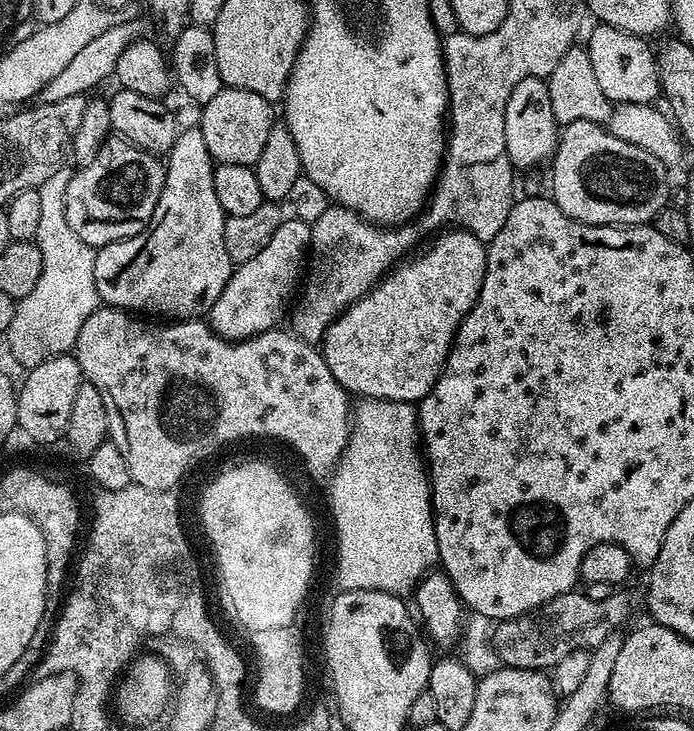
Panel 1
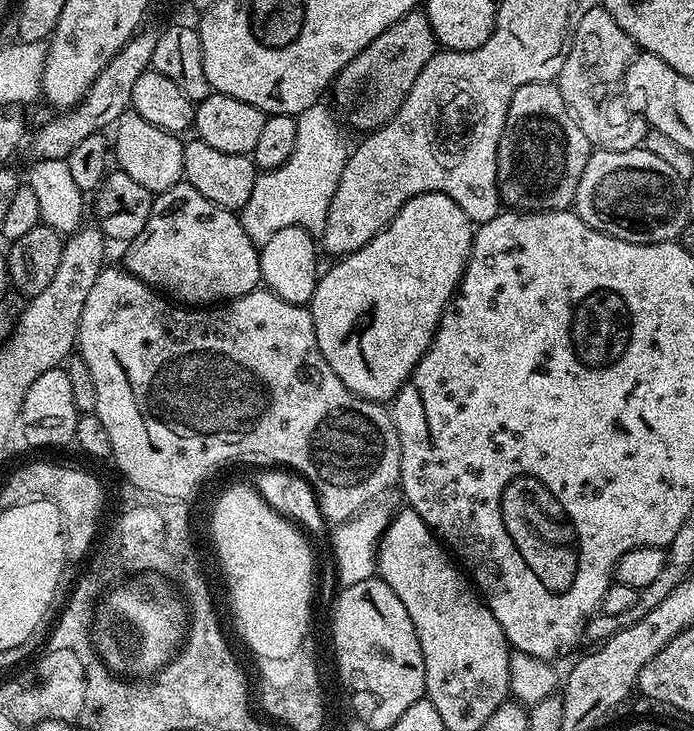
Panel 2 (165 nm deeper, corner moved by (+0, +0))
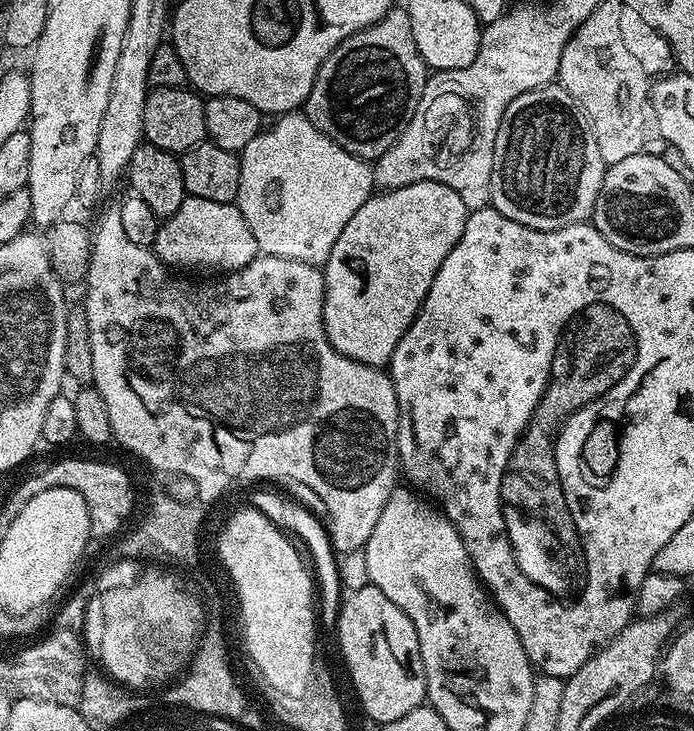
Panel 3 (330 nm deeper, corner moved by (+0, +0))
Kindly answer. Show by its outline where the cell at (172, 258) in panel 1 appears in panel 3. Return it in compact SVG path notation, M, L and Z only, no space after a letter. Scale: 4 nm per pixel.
M185 195L182 206L178 206L178 210L174 210L174 214L161 223L154 251L163 264L167 264L173 269L197 268L200 272L208 272L204 274L237 272L242 270L242 266L246 266L251 260L256 259L258 255L254 234L250 234L250 226L246 226L246 218L242 218L235 203L210 202L207 198L194 198L189 195Z

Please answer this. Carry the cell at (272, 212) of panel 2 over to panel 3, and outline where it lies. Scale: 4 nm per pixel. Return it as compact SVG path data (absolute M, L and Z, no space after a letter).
M294 111L281 115L277 120L280 121L273 128L265 127L254 138L254 142L250 142L250 146L246 146L238 153L240 157L240 173L238 174L238 194L234 203L239 208L242 218L246 218L246 226L250 226L250 234L254 234L254 242L263 255L294 258L307 264L322 266L330 258L330 250L334 250L334 242L338 242L338 234L342 234L346 222L350 222L350 218L354 218L358 206L362 206L373 196L376 173L369 161L358 159L357 156L350 154L342 146L338 146L338 142L334 142L326 134L322 134L322 130L318 130L318 126L314 126L314 122L310 122L307 115Z

